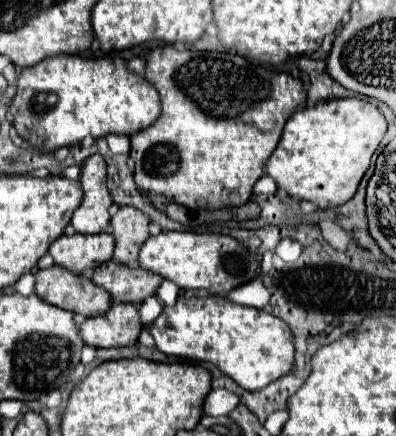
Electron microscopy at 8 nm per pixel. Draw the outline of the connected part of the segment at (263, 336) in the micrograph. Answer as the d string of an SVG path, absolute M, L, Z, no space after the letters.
M220 296L178 298L174 306L162 310L148 330L156 340L156 348L166 356L188 362L210 362L250 392L282 378L294 364L292 332L282 320L256 308L232 304Z

